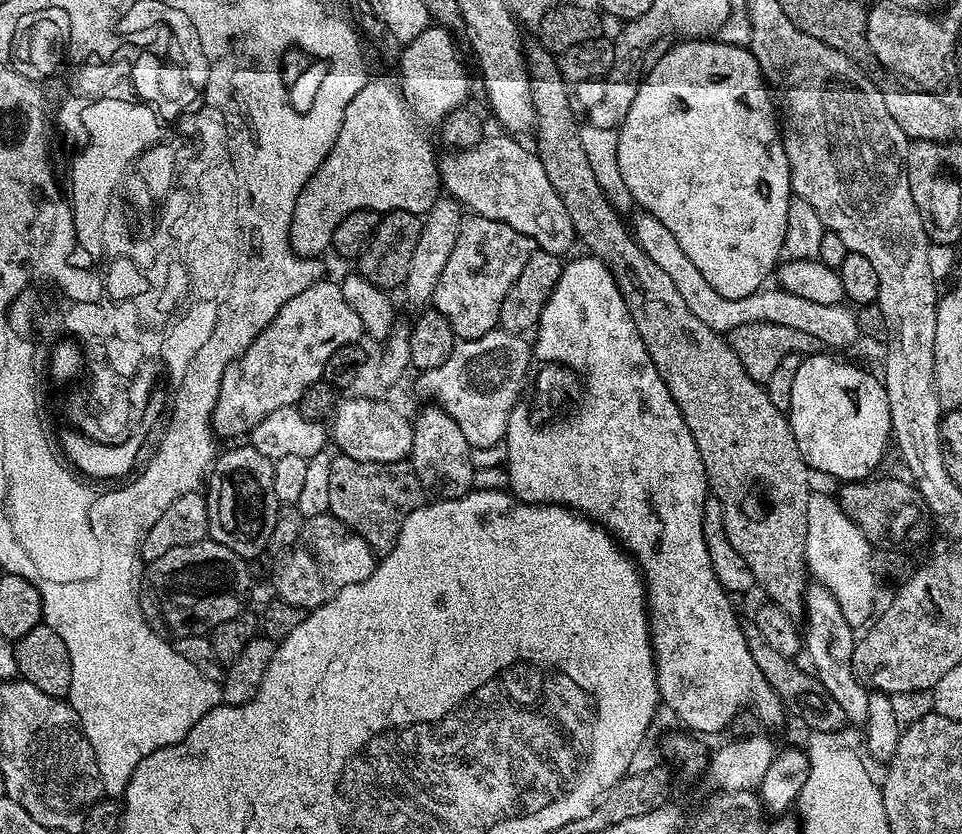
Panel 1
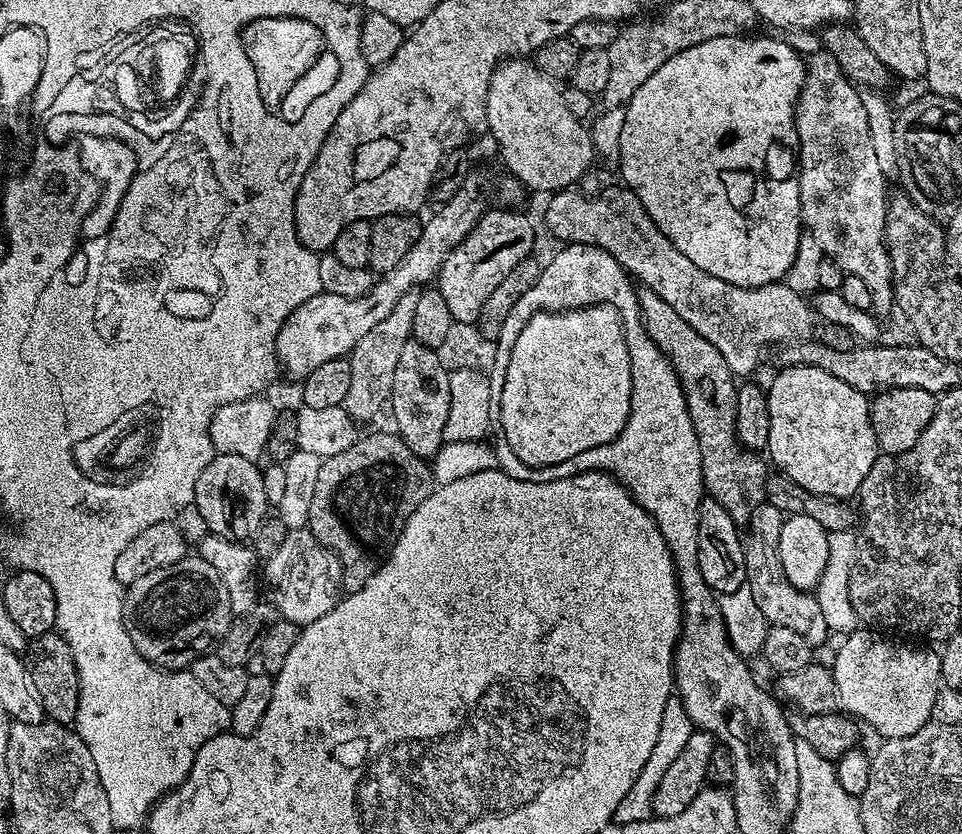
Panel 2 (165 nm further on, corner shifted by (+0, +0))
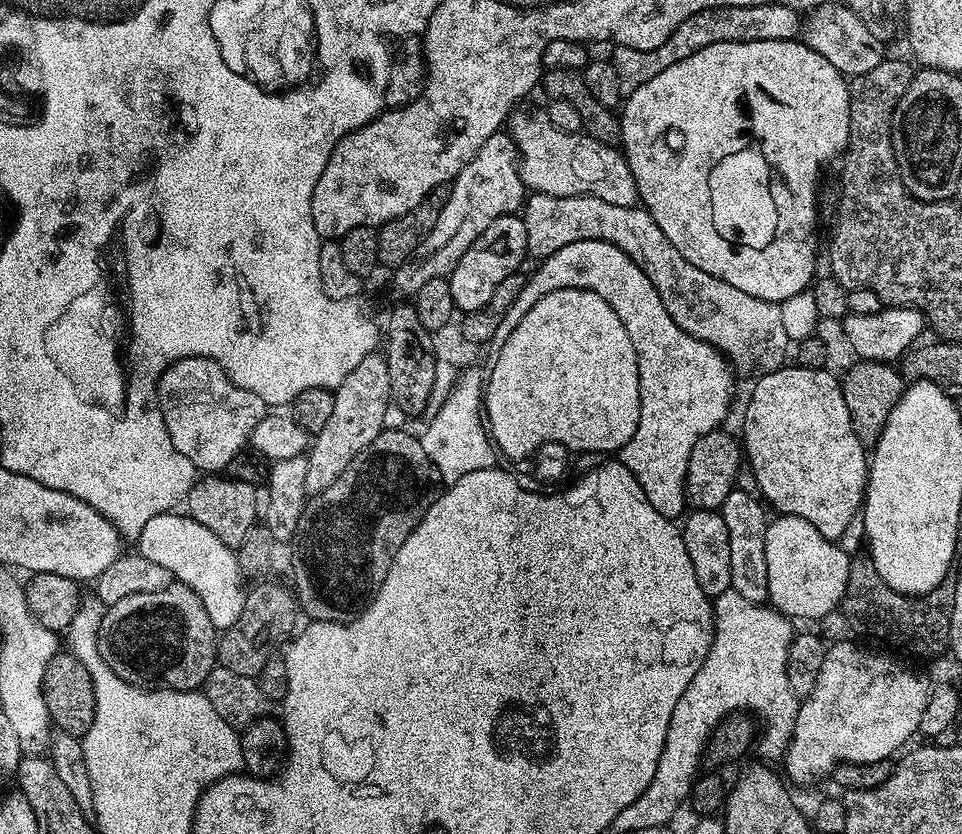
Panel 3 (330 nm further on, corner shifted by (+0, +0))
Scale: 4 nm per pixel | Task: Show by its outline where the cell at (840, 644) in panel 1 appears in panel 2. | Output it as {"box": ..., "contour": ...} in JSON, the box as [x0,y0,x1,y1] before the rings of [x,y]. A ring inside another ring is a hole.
{"box":[743,502,830,646],"contour":[[[767,502],[759,504],[752,511],[752,517],[746,525],[746,535],[743,537],[748,579],[746,587],[750,594],[754,594],[754,603],[758,605],[758,610],[762,610],[769,625],[790,626],[790,630],[802,634],[802,638],[806,638],[808,644],[819,646],[830,636],[826,617],[822,614],[822,606],[818,604],[811,591],[798,589],[789,582],[780,561],[779,542],[785,519],[785,513],[780,512],[778,506]]]}

